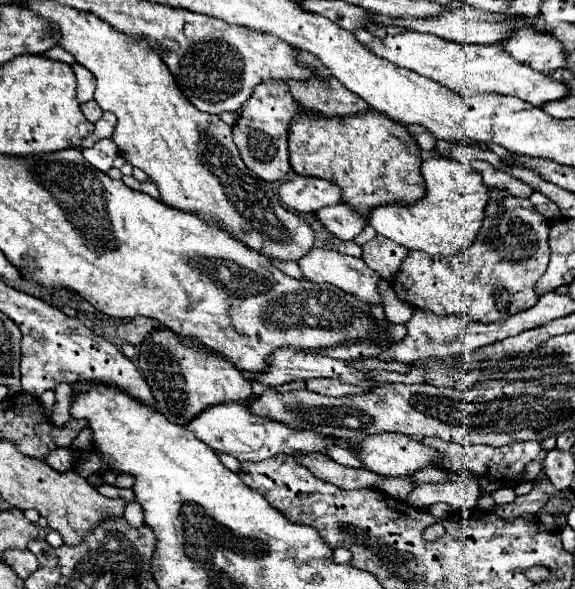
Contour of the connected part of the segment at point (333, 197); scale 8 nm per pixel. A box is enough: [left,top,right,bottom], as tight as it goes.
[278,176,342,212]

